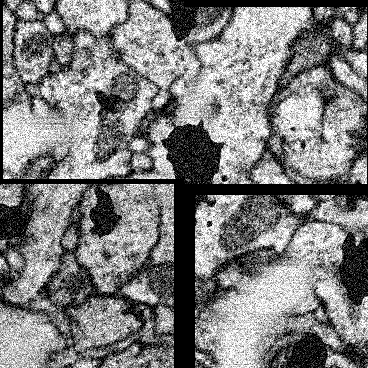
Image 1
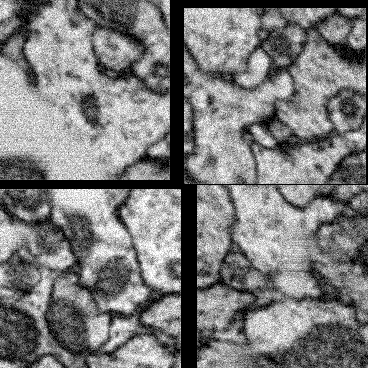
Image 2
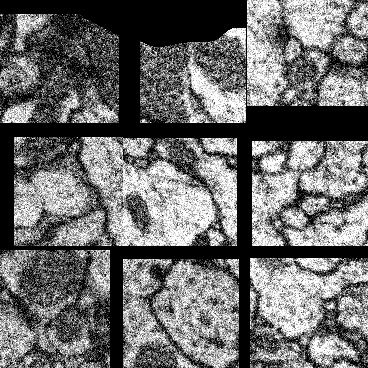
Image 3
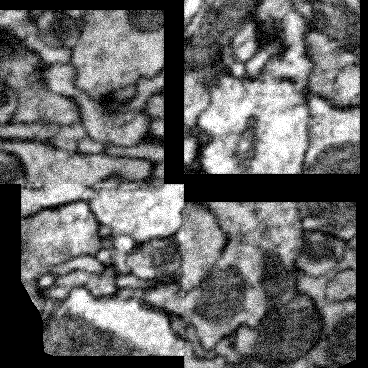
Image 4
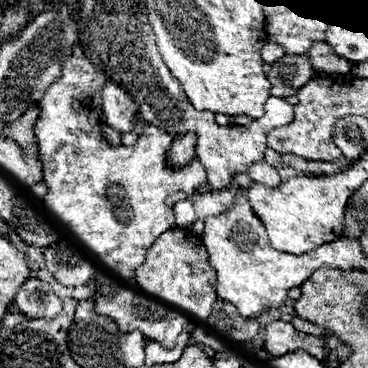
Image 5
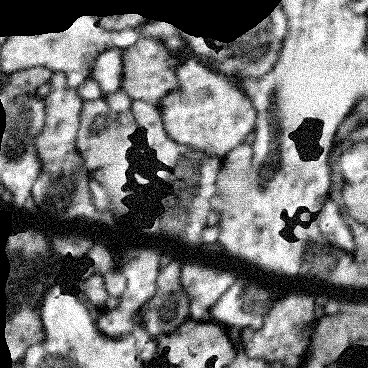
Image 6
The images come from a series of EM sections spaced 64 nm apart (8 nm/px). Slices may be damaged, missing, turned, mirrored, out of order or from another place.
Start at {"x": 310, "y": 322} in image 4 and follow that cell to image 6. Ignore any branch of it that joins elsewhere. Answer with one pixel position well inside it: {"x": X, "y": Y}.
{"x": 286, "y": 335}

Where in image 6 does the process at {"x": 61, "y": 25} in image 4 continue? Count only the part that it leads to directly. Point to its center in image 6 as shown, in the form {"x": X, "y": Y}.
{"x": 97, "y": 139}

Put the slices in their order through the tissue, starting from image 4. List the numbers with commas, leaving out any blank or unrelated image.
4, 5, 3, 2, 1, 6

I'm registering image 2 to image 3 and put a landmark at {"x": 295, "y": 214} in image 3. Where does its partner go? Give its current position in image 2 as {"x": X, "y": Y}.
{"x": 264, "y": 131}

